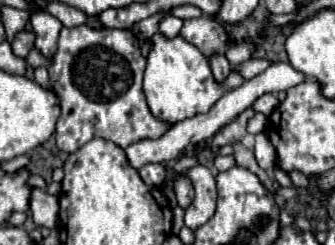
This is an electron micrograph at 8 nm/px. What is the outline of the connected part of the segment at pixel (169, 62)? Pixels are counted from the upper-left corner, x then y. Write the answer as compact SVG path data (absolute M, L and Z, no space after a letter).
M156 34L152 38L152 50L150 50L148 66L144 72L144 94L148 100L150 112L170 126L190 116L210 112L212 104L216 104L220 96L242 86L242 82L244 78L238 72L230 72L224 82L216 82L206 56L180 36L174 40L168 40L162 34Z

